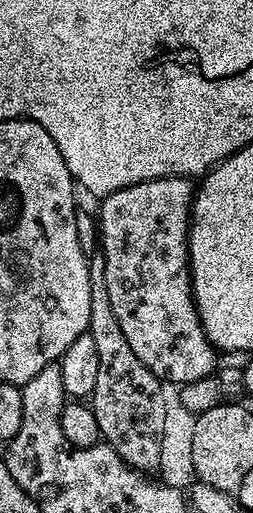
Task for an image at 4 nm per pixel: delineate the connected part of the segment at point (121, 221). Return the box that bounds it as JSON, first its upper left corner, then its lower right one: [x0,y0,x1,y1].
[97,176,217,386]

